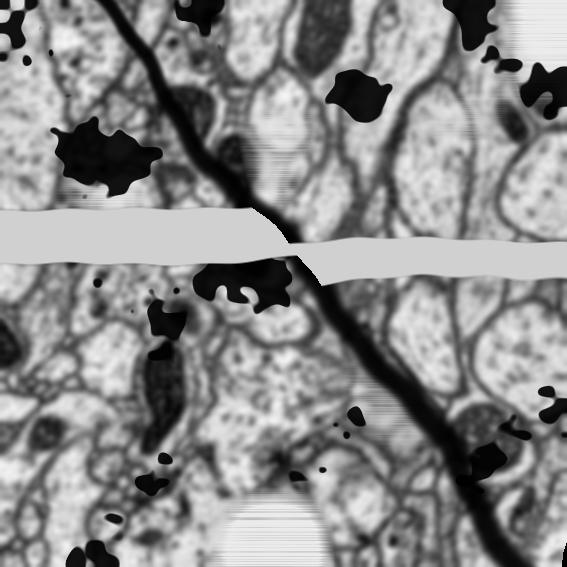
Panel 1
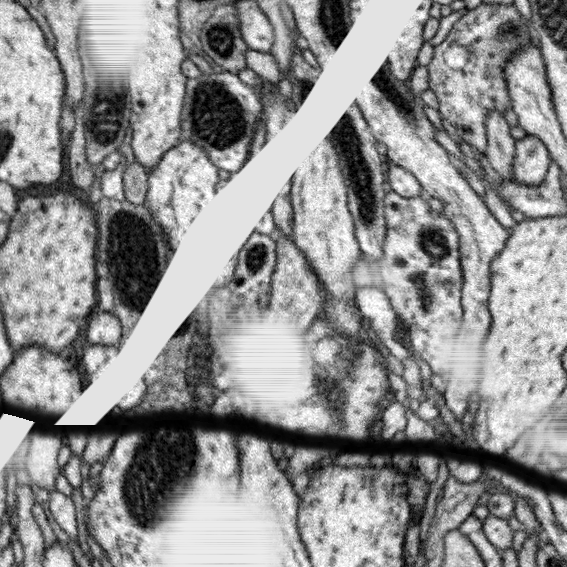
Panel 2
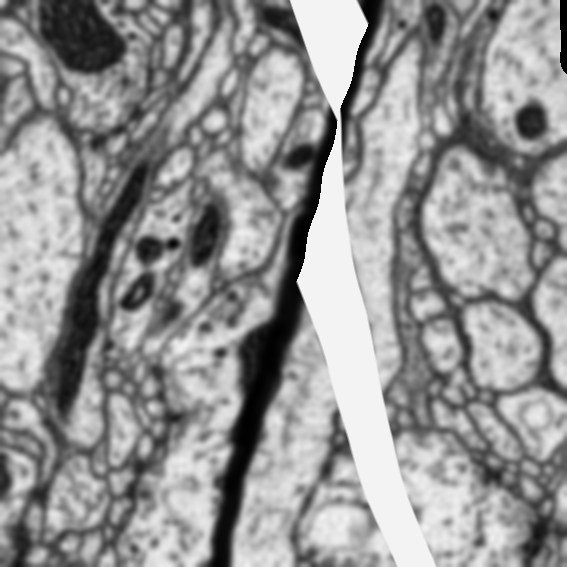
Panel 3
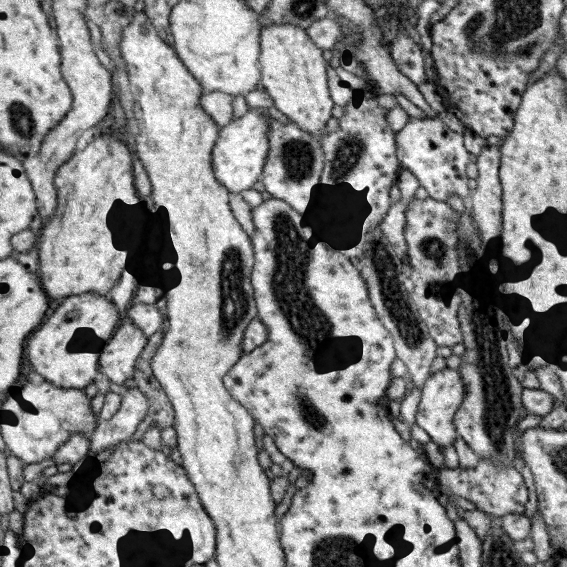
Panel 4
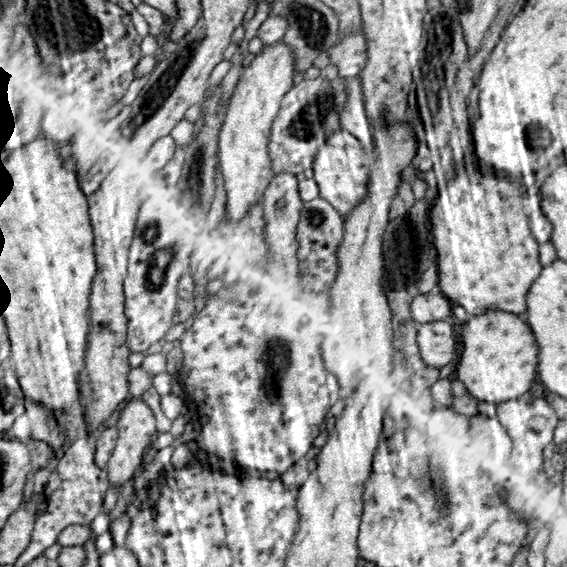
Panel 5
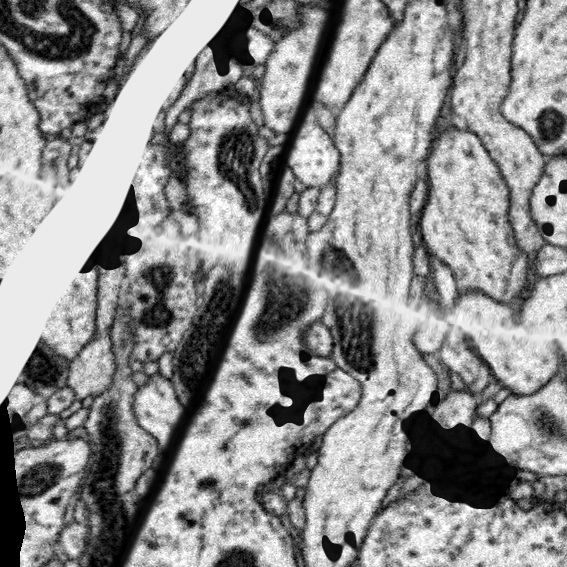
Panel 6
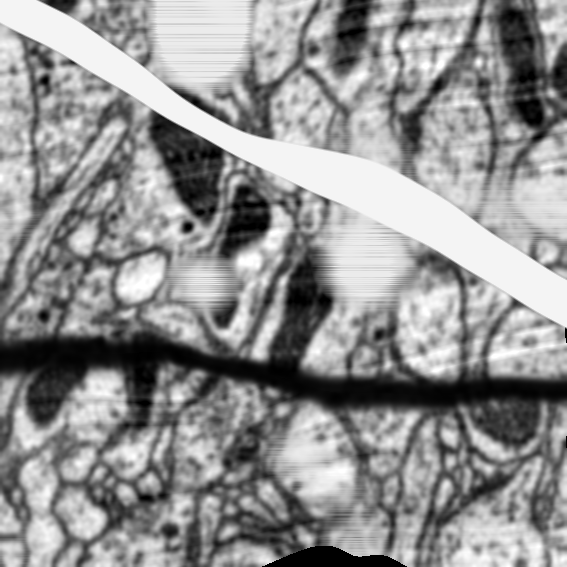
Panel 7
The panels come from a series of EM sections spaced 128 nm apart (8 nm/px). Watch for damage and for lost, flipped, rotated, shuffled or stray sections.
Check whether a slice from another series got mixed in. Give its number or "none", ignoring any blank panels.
none

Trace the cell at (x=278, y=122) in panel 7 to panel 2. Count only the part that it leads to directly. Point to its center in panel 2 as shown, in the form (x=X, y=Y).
(x=179, y=192)

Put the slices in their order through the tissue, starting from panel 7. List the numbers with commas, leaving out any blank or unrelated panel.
7, 1, 6, 4, 3, 5, 2

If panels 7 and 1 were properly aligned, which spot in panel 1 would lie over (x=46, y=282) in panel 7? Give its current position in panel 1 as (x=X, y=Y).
(x=73, y=191)

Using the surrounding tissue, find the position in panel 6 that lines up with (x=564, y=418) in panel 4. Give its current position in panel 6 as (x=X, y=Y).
(x=40, y=437)

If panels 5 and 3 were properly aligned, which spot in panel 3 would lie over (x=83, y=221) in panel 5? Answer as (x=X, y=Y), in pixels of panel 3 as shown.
(x=86, y=222)

